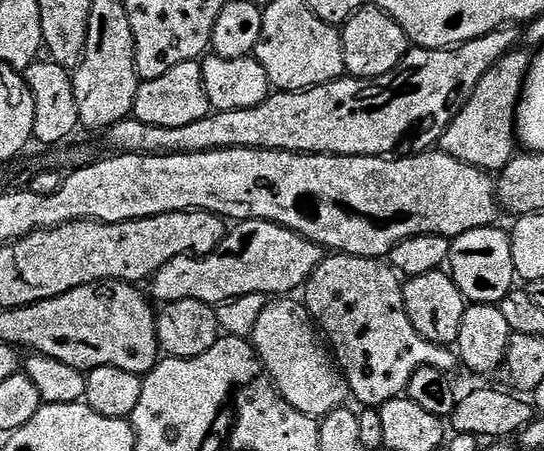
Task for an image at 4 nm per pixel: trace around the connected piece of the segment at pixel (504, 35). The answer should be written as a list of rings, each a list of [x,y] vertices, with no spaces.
[[[503,27],[492,31],[488,35],[484,35],[480,39],[472,39],[463,45],[455,45],[453,49],[420,49],[411,48],[401,67],[388,71],[388,75],[380,75],[379,77],[352,77],[343,75],[337,81],[329,81],[323,85],[317,85],[311,89],[303,89],[301,91],[274,91],[271,92],[268,99],[264,99],[264,103],[256,103],[256,107],[244,107],[244,111],[224,111],[223,113],[214,111],[210,116],[200,119],[196,123],[188,123],[184,127],[148,127],[144,123],[133,119],[127,119],[116,123],[111,129],[105,130],[104,137],[111,145],[111,150],[118,153],[199,153],[200,151],[208,151],[209,149],[279,149],[285,153],[333,153],[336,157],[388,157],[397,155],[400,157],[409,157],[415,153],[425,153],[433,150],[435,146],[441,142],[444,131],[452,123],[452,119],[462,110],[464,103],[468,103],[468,99],[472,99],[472,95],[476,91],[476,87],[480,83],[480,79],[484,79],[484,75],[489,71],[498,60],[511,52],[519,44],[520,33],[517,28]]]

